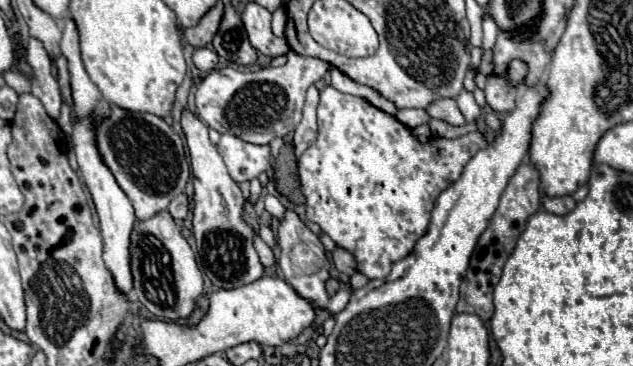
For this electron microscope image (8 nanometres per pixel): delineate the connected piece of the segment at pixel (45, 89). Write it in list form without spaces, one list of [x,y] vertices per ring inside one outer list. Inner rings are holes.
[[[35,38],[27,42],[27,62],[33,68],[33,80],[31,80],[31,94],[41,100],[47,114],[57,120],[59,108],[61,108],[61,92],[57,86],[57,80],[51,74],[51,60],[43,48],[43,44]]]

